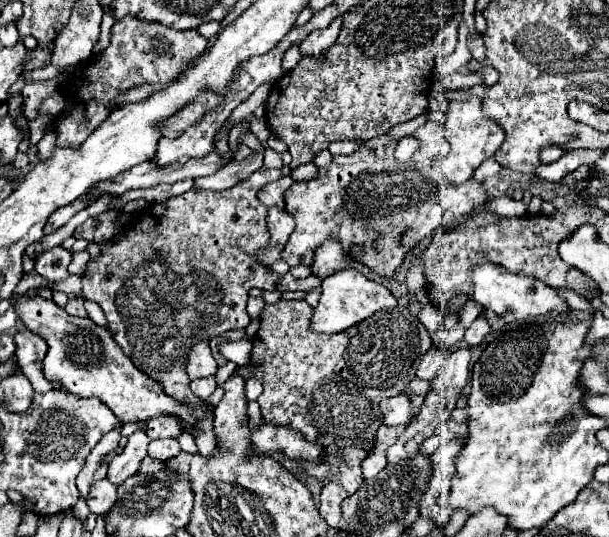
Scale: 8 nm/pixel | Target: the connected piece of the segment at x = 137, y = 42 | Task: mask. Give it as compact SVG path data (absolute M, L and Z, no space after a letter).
M127 16L113 26L113 40L107 50L97 54L97 62L89 64L85 74L75 80L71 92L77 96L77 88L83 84L83 112L73 110L73 102L67 106L65 114L59 116L55 131L56 145L60 148L79 148L91 130L99 124L99 118L105 120L111 113L109 102L123 94L131 86L155 84L155 82L171 82L179 72L187 68L187 64L199 56L207 46L207 40L201 38L195 30L173 30L157 22L141 22L133 16Z

